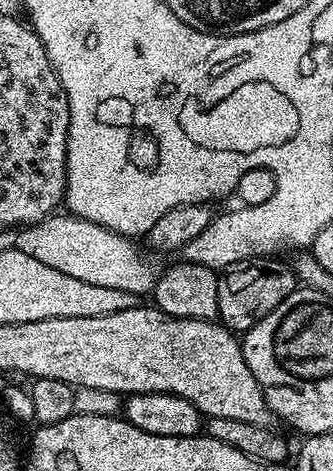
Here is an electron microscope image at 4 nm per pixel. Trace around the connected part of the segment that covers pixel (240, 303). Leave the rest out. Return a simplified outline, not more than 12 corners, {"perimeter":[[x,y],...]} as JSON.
{"perimeter":[[277,257],[234,263],[217,284],[220,322],[251,330],[299,286]]}

